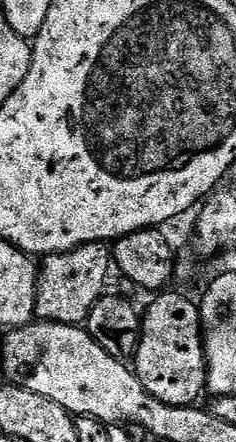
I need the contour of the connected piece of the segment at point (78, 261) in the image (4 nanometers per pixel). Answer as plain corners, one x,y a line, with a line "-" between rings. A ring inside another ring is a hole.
105,243
85,244
67,252
53,252
51,256
41,261
38,270
38,289
36,290
36,306
34,315
39,321
47,324
77,324
85,325
90,316
92,306
101,300
107,291
106,279
112,273
112,252

